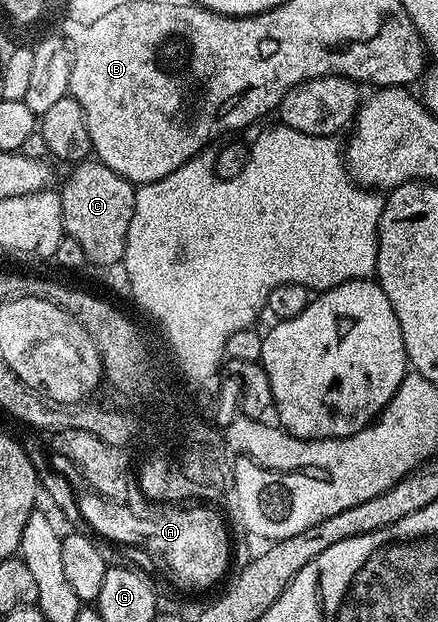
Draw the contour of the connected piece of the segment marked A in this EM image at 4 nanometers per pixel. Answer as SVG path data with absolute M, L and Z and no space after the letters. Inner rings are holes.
M84 490L84 493L79 493L77 495L77 504L79 506L80 517L83 520L83 523L87 523L86 525L97 537L104 537L112 542L116 542L118 544L128 544L130 546L138 546L140 544L144 544L144 548L147 554L152 558L153 562L157 564L157 566L167 574L169 580L180 590L184 592L204 592L210 589L212 586L216 585L225 574L228 564L230 562L230 536L228 534L228 528L223 520L223 518L212 508L206 508L204 504L190 504L187 506L179 506L179 505L168 505L168 504L158 504L152 505L151 503L144 502L142 504L136 504L131 509L128 508L129 505L115 502L111 500L107 500L104 497L98 495L96 492L91 490Z

